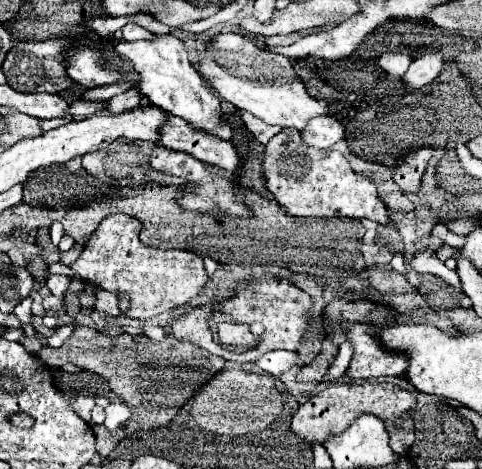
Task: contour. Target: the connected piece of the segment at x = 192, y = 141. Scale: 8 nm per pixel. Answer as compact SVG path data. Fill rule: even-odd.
M166 112L166 116L170 116L170 120L166 120L166 128L162 128L162 140L158 140L162 146L170 150L184 150L202 162L226 168L230 172L238 168L240 156L228 140L218 140L208 132L190 128L186 120L170 112Z

